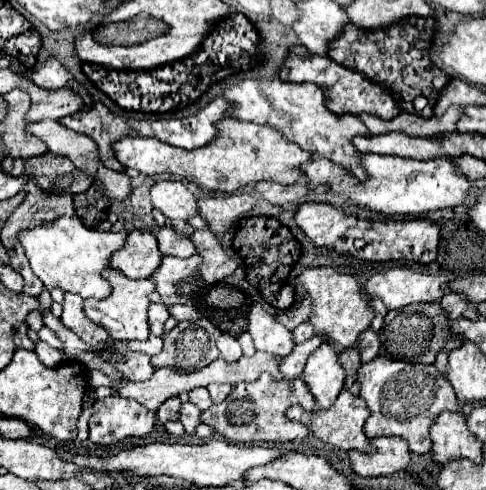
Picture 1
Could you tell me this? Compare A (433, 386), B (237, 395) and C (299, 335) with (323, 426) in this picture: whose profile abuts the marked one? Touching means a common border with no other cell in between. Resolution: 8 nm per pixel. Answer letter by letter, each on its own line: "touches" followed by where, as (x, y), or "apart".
A: touches (366, 418)
B: touches (297, 420)
C: apart

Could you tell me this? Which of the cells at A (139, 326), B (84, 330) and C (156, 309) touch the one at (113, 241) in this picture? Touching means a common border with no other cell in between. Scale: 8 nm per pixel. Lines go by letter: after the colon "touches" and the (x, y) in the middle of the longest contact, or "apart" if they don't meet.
A: touches (108, 285)
B: touches (76, 294)
C: apart

